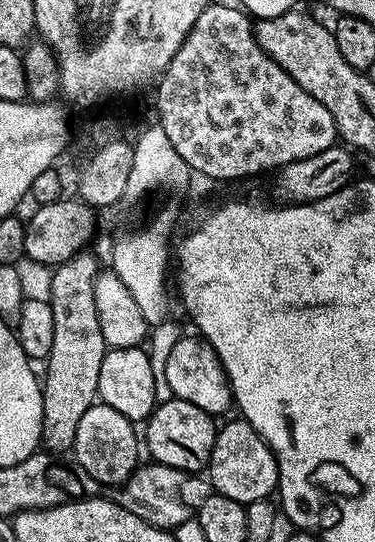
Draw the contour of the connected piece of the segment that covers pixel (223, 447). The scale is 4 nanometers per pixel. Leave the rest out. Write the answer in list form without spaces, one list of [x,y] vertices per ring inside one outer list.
[[[234,417],[231,423],[217,428],[212,445],[212,457],[208,468],[210,483],[215,492],[243,505],[261,499],[270,499],[278,486],[278,462],[272,449],[248,425],[245,419]]]

